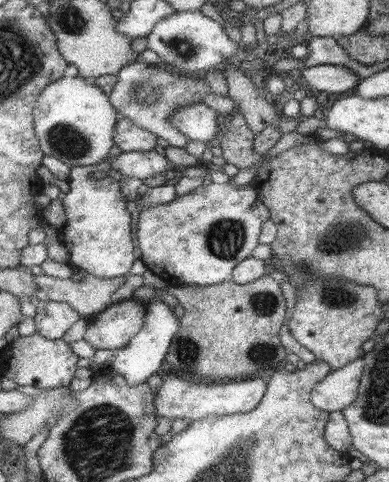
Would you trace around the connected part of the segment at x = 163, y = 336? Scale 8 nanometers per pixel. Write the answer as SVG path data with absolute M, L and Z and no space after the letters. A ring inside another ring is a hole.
M155 302L148 309L143 330L127 347L117 350L116 354L104 364L106 367L111 367L113 371L123 374L131 385L147 383L147 379L159 371L159 367L165 363L171 343L182 326L182 318L179 319L167 303Z

